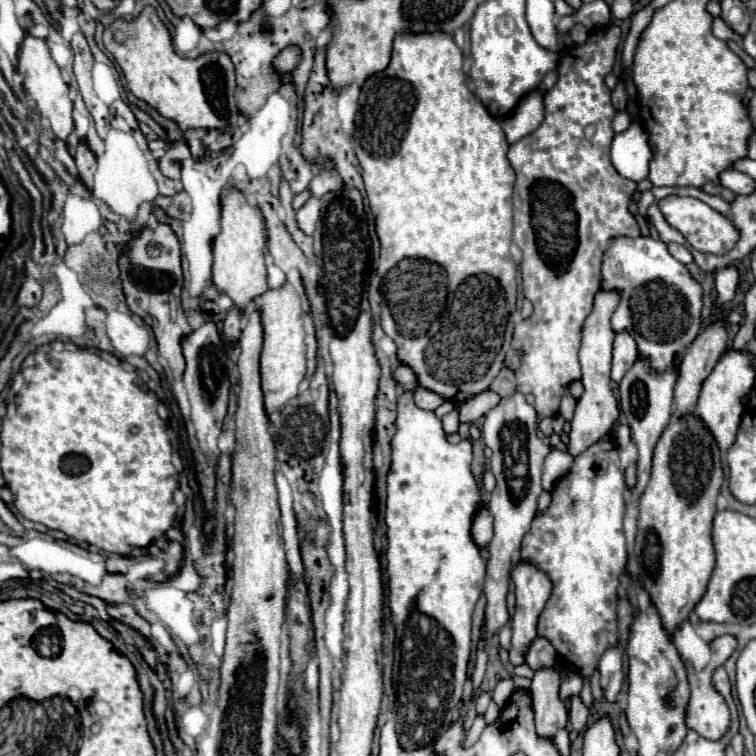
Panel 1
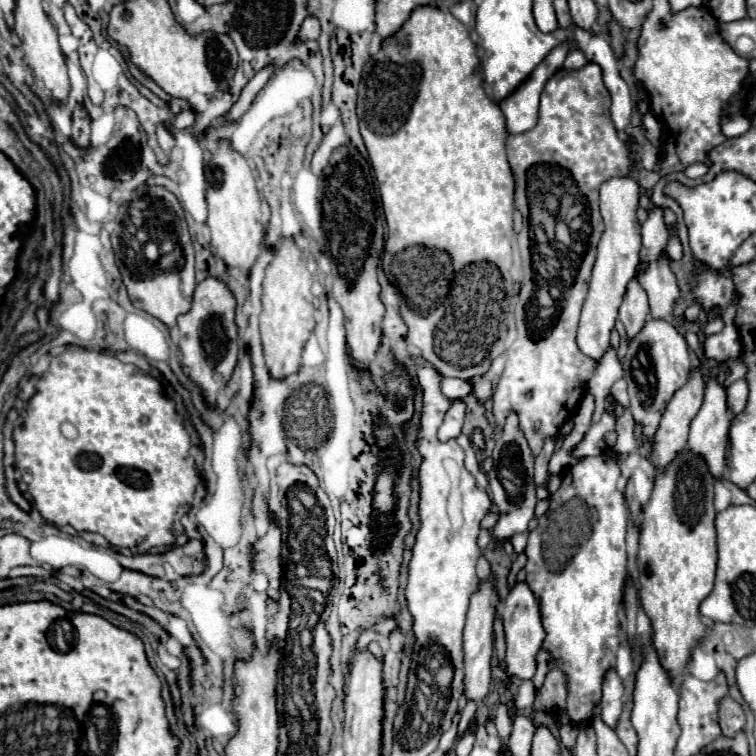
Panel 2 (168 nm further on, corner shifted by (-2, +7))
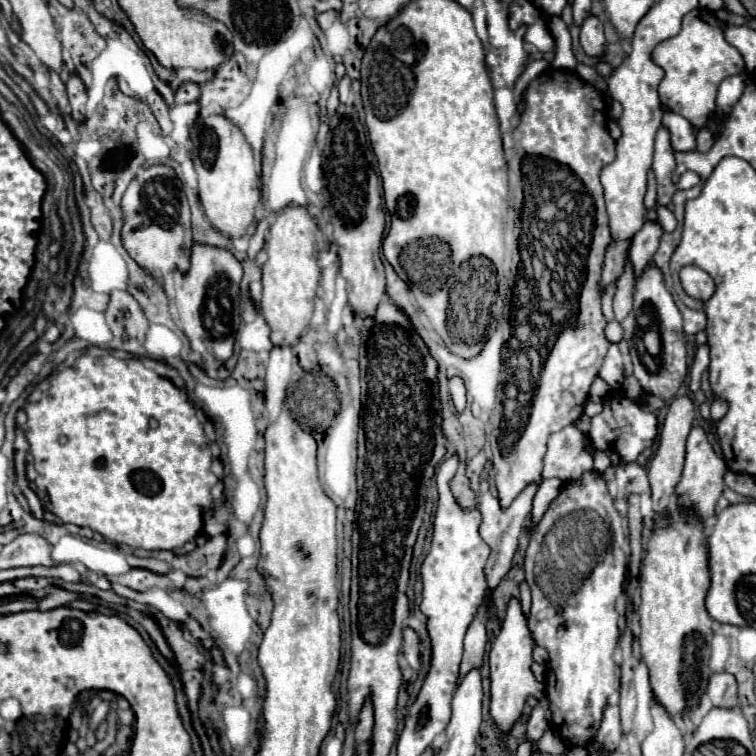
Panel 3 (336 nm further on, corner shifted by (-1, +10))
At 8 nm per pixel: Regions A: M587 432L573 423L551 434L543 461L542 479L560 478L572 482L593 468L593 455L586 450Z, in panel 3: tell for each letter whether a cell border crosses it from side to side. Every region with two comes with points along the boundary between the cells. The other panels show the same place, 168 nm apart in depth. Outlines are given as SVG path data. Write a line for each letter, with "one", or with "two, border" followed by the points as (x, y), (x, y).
A: one

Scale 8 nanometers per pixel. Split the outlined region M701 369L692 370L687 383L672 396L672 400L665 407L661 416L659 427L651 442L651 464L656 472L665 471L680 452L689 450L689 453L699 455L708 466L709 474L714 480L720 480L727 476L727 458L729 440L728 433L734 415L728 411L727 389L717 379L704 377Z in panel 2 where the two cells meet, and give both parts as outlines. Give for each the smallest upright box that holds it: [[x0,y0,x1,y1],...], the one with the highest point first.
[[651,368,706,472],[687,379,734,480]]

